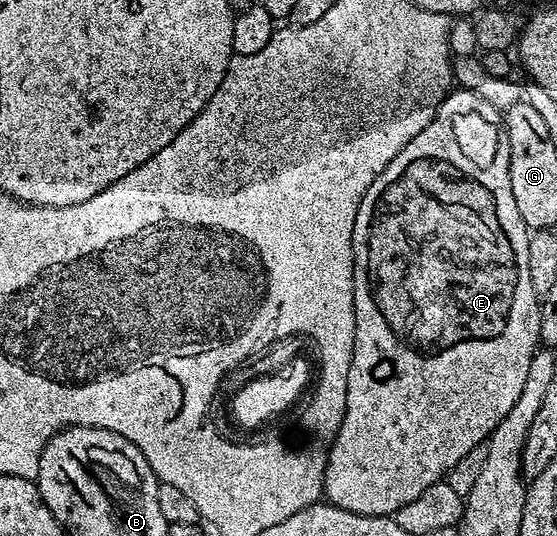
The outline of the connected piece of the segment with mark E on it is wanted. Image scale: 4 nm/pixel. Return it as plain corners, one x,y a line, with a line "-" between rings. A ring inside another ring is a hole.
451,90
438,106
432,121
428,121
428,125
420,129
420,133
416,133
416,137
412,137
412,141
408,141
408,145
404,145
392,161
388,161
388,169
372,181
356,213
356,225
352,229
356,337
352,365
348,369
348,401
344,421
326,458
322,486
325,502
357,515
393,516
400,505
408,505
408,501
420,497
428,485
443,482
452,465
466,456
474,442
489,439
492,429
504,421
504,416
520,398
520,389
524,389
524,381
528,377
528,365
532,365
532,357
540,347
540,297
532,293
532,281
528,277
530,237
524,217
520,217
520,209
516,209
516,197
512,197
510,146
504,130
503,112
488,105
488,101
476,93

